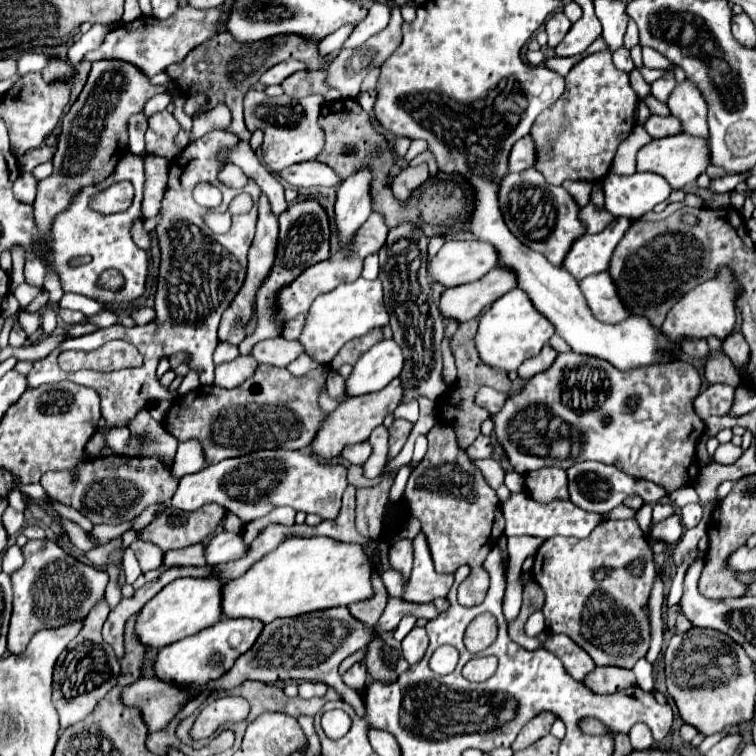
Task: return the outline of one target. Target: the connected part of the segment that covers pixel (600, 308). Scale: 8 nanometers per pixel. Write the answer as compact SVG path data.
M596 273L582 279L580 289L588 301L588 307L596 315L596 319L604 323L620 323L632 317L628 307L622 303L610 273Z

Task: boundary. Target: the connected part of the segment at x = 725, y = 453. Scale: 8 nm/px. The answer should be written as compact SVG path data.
M726 443L726 445L720 445L720 447L716 449L714 461L730 465L730 463L734 463L740 455L742 455L742 447L736 447L736 445L732 445L732 443Z

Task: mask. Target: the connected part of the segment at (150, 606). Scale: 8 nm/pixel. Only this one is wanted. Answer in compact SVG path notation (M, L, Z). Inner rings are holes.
M220 575L208 577L178 577L152 597L140 611L136 631L148 647L166 647L184 637L192 637L222 619L222 587L226 579Z

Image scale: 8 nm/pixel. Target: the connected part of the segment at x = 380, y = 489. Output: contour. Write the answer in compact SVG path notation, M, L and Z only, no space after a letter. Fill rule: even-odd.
M380 473L380 485L368 487L368 489L358 489L356 493L356 529L362 535L376 535L380 531L378 517L384 513L384 507L388 503L390 487L394 483L396 473Z

